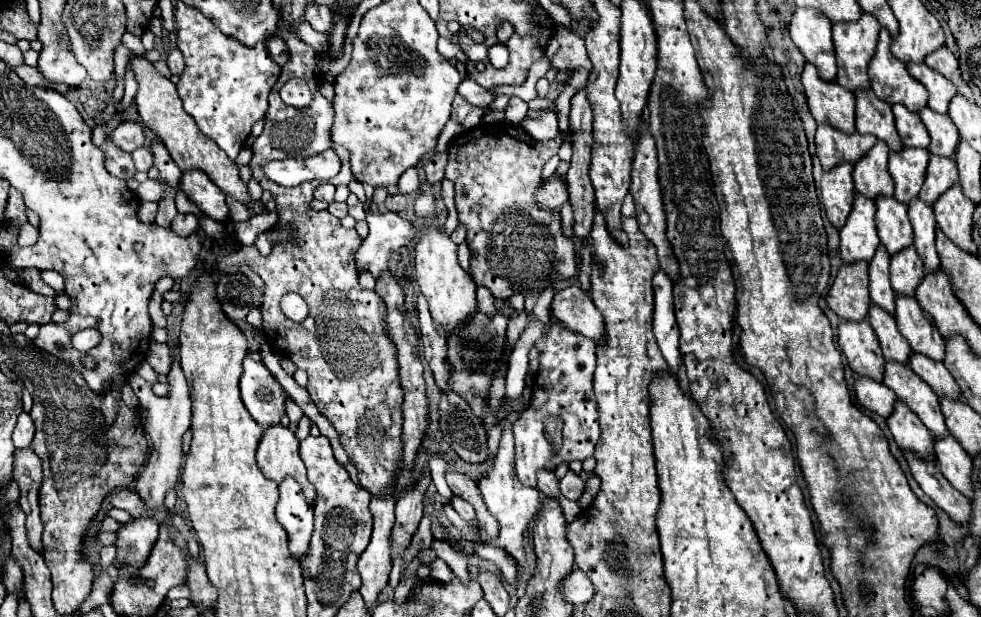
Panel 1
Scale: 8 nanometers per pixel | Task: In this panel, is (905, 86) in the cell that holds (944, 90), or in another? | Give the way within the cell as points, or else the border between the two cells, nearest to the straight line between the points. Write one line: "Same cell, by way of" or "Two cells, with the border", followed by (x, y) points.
Two cells, with the border (906, 64), (907, 71), (909, 71), (910, 76), (913, 76), (914, 80), (920, 81), (925, 86), (926, 92), (928, 92), (928, 106)

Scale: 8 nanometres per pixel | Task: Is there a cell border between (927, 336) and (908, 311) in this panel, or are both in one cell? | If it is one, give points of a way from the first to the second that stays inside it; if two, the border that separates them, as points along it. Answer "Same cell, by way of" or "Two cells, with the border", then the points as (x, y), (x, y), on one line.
Same cell, by way of (910, 328)

